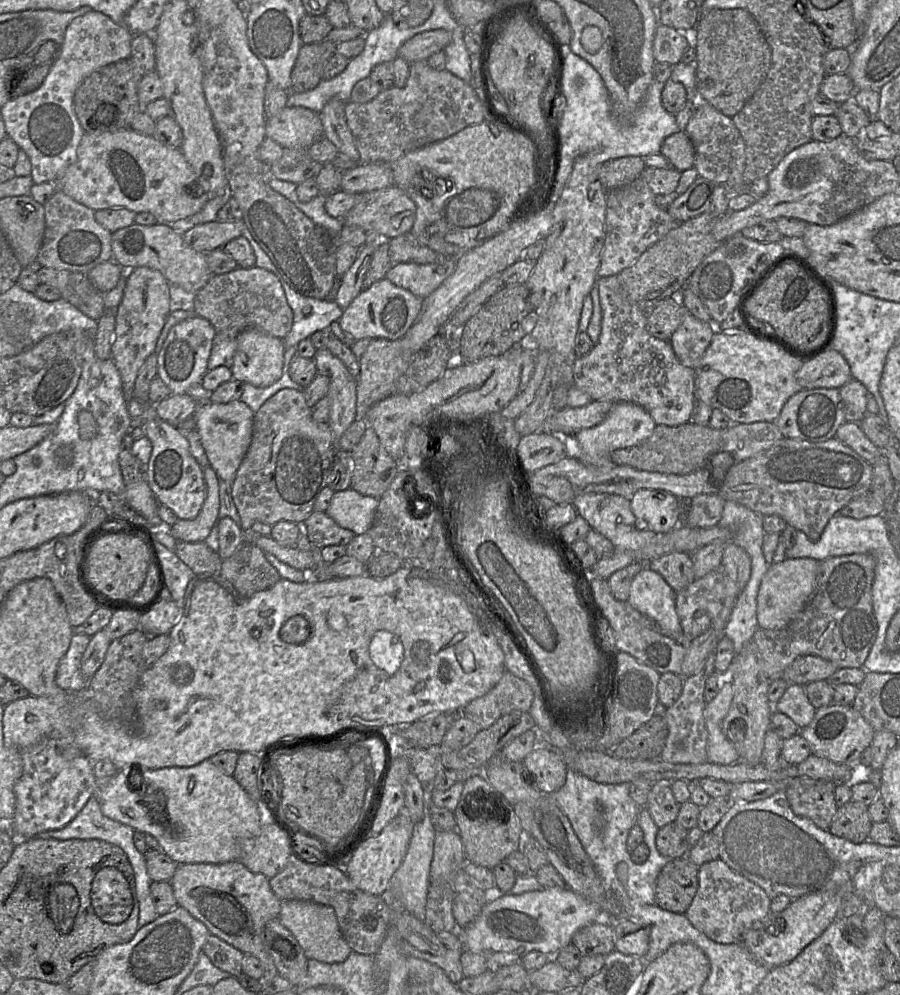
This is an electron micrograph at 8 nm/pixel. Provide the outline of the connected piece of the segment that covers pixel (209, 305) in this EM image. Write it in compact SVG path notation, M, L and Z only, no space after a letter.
M237 266L224 274L211 274L195 293L195 313L207 319L220 339L236 339L247 328L257 328L277 338L287 336L293 325L293 311L278 278L270 271L253 266Z

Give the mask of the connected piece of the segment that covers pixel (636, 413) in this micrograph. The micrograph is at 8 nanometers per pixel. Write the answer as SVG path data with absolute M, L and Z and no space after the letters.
M614 403L602 423L592 428L580 430L577 434L574 435L573 439L575 439L579 446L579 459L581 459L588 466L591 466L595 469L600 471L608 471L611 470L614 466L620 466L615 465L610 460L610 454L613 451L635 446L648 439L653 434L656 426L657 424L651 415L640 405L635 403Z

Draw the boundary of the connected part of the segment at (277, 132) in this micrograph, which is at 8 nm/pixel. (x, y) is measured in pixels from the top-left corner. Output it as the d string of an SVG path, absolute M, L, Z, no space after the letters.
M285 106L276 116L266 120L265 134L283 148L307 148L323 137L323 126L320 115L309 108Z

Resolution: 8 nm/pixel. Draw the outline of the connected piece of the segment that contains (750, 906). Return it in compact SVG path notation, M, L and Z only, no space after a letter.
M718 858L699 866L697 892L685 915L709 939L732 944L741 942L743 934L770 913L770 904L771 899L760 886Z

